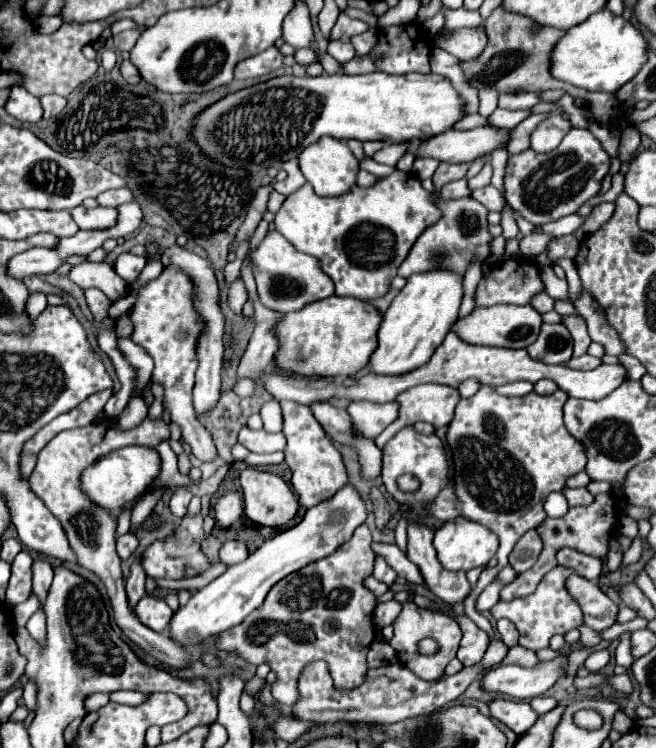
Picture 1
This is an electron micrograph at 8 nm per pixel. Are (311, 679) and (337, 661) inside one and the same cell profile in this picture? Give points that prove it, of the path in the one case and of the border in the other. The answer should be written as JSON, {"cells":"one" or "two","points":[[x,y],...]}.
{"cells":"two","points":[[296,702],[299,696],[297,691],[299,677],[309,663],[318,660],[323,660],[328,665],[336,688],[346,689]]}

